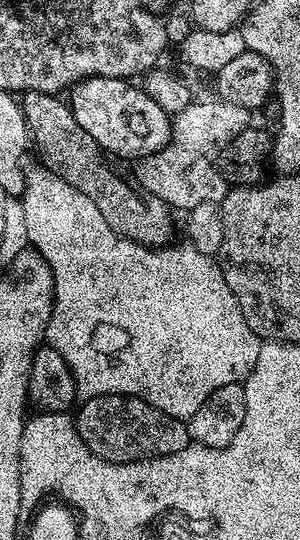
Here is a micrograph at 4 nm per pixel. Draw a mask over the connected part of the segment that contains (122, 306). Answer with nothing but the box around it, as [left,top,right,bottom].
[20,159,262,422]

